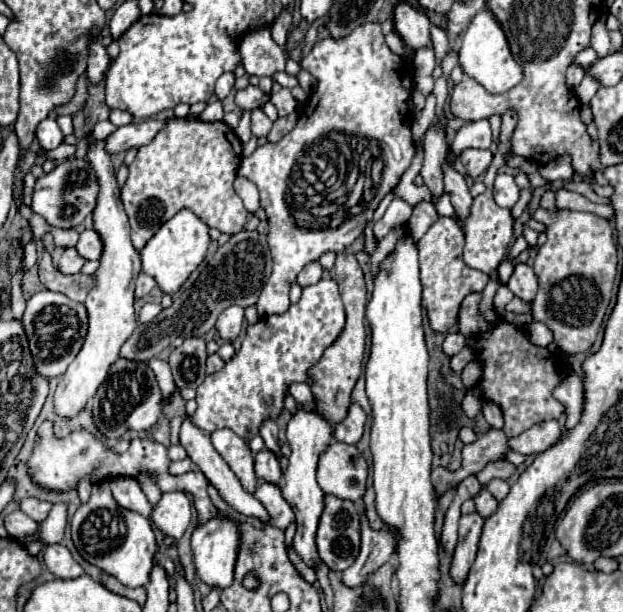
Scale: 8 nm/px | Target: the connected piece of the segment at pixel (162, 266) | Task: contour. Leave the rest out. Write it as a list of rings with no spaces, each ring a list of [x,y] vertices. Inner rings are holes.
[[[189,209],[179,211],[139,251],[143,273],[151,275],[163,293],[169,293],[169,295],[177,293],[181,289],[181,285],[187,281],[187,277],[201,265],[201,261],[207,253],[207,247],[211,243],[207,231],[209,231],[209,227],[203,221],[199,221],[199,217],[195,217],[195,213],[191,213]]]

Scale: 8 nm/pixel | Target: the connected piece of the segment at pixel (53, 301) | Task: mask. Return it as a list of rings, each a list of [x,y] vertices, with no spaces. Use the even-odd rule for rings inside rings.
[[[39,291],[27,301],[27,309],[23,313],[23,325],[29,339],[29,349],[35,359],[35,367],[47,379],[59,377],[65,373],[69,363],[75,359],[83,345],[83,337],[87,335],[87,311],[83,303],[75,303],[63,293]]]

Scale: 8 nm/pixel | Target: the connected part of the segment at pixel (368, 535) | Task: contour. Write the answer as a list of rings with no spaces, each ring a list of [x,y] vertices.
[[[361,511],[361,553],[355,563],[341,573],[345,585],[363,585],[369,573],[373,573],[379,565],[387,563],[389,557],[397,549],[398,536],[393,529],[385,527],[375,531],[369,527],[369,519]]]

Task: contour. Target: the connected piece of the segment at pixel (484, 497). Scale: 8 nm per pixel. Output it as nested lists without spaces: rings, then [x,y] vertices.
[[[479,491],[479,495],[475,497],[475,509],[483,515],[483,517],[489,517],[491,513],[495,513],[495,509],[497,509],[497,501],[495,501],[495,497],[491,497],[491,493],[489,491]]]

